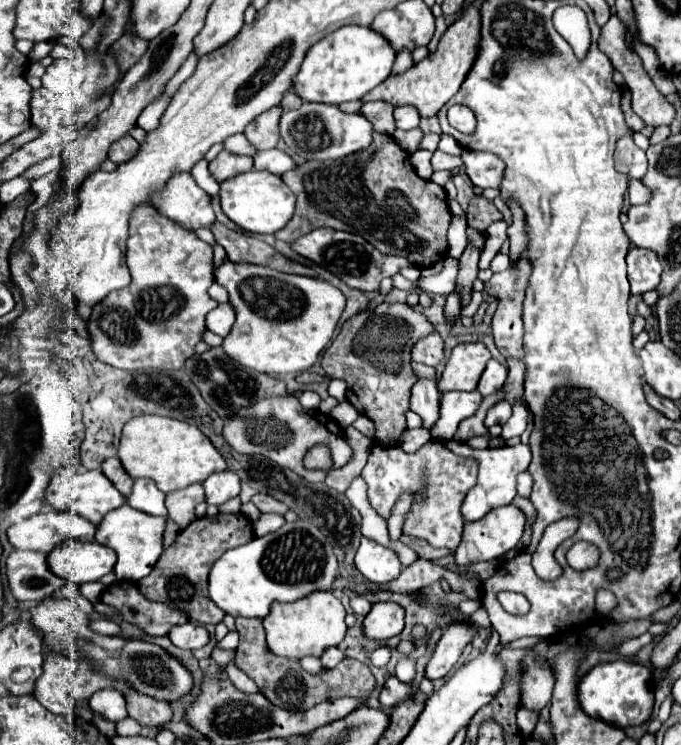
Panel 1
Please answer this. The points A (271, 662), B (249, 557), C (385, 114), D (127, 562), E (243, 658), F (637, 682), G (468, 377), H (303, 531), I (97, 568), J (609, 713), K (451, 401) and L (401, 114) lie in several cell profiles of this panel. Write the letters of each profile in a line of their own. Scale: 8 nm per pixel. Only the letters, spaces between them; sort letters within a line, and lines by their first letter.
A E
B H
C
D
F J
G
I
K
L

